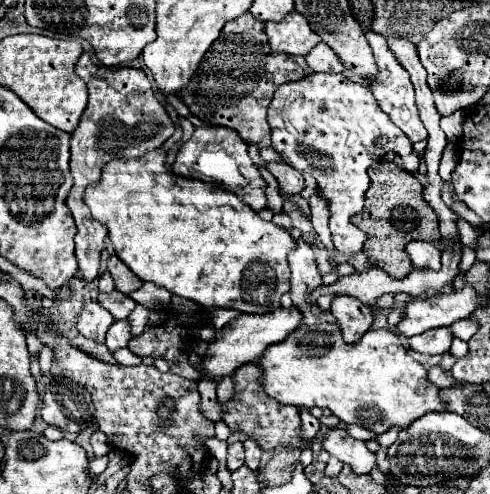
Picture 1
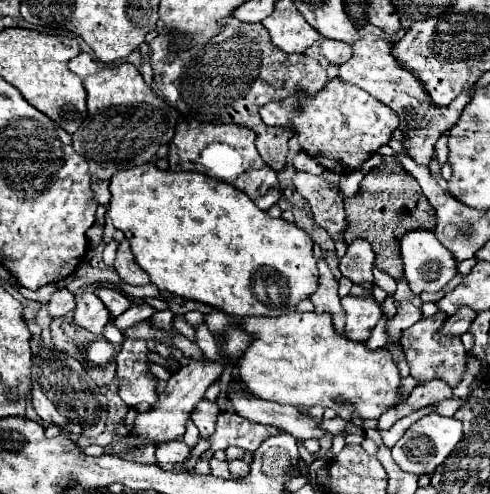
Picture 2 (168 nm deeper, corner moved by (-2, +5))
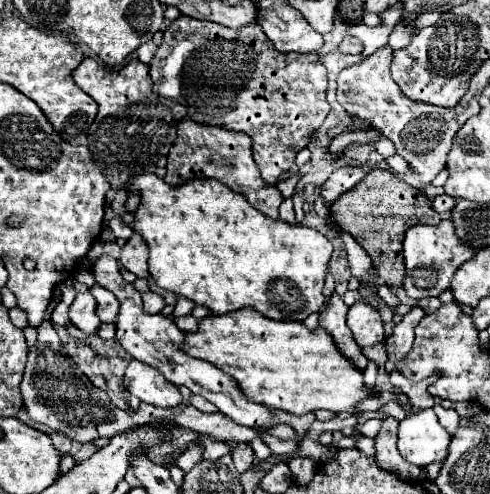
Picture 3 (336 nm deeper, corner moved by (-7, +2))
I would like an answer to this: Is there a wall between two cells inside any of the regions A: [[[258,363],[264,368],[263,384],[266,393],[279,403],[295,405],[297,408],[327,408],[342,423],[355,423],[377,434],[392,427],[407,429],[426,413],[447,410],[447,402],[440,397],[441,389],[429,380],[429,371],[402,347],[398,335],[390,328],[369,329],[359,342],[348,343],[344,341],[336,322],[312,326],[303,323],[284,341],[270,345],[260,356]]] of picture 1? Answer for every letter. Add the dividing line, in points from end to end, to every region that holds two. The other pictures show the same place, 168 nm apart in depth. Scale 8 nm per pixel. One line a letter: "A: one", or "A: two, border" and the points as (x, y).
A: one

